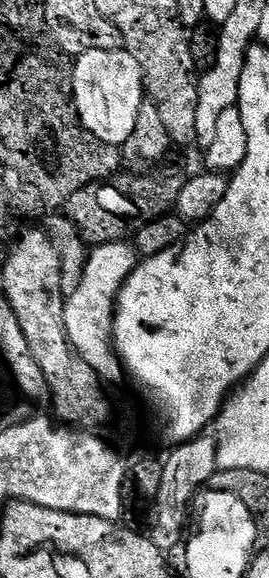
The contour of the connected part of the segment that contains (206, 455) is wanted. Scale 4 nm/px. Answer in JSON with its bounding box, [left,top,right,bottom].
[152,438,219,554]

